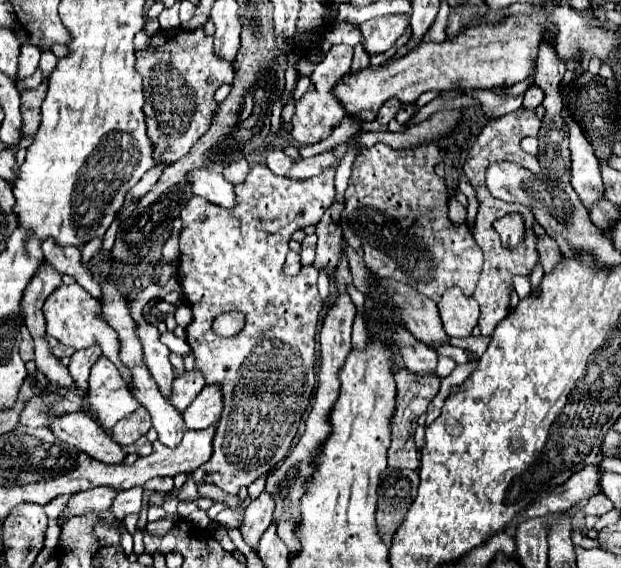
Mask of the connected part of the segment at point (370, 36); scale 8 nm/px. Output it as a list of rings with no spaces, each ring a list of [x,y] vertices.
[[[383,16],[363,22],[361,28],[361,46],[369,56],[387,52],[397,38],[405,32],[409,16]]]

